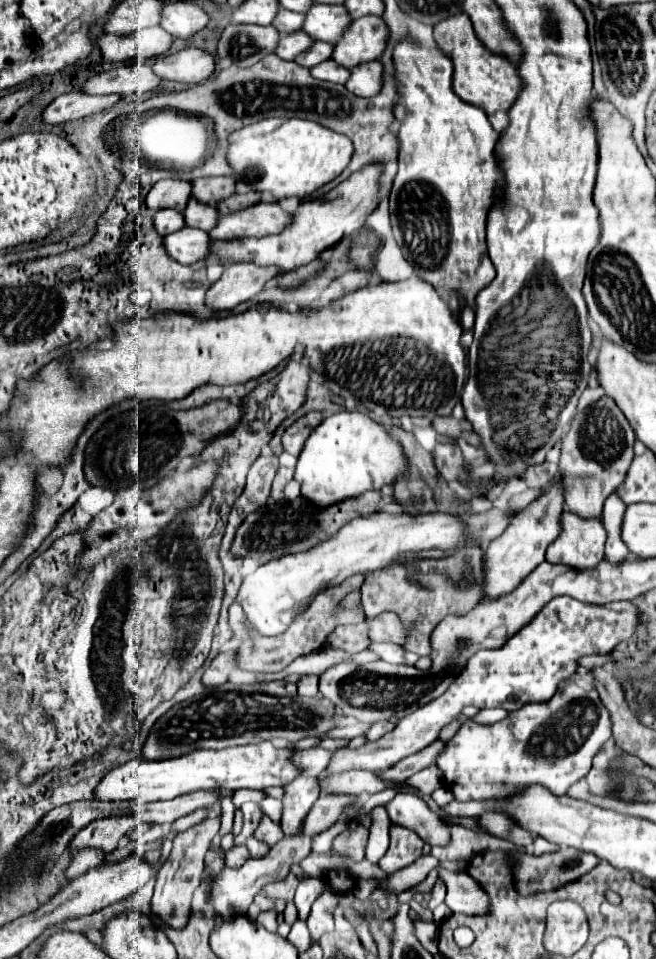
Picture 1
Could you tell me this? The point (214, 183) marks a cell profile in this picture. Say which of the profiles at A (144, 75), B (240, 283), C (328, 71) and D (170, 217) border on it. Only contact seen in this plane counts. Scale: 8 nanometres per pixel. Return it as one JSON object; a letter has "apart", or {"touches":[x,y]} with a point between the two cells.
{"A":"apart","B":"apart","C":"apart","D":"apart"}

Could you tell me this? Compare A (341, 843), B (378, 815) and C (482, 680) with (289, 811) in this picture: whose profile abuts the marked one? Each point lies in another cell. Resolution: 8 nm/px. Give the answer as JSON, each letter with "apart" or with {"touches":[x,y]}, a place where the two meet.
{"A":"apart","B":"apart","C":{"touches":[329,762]}}

